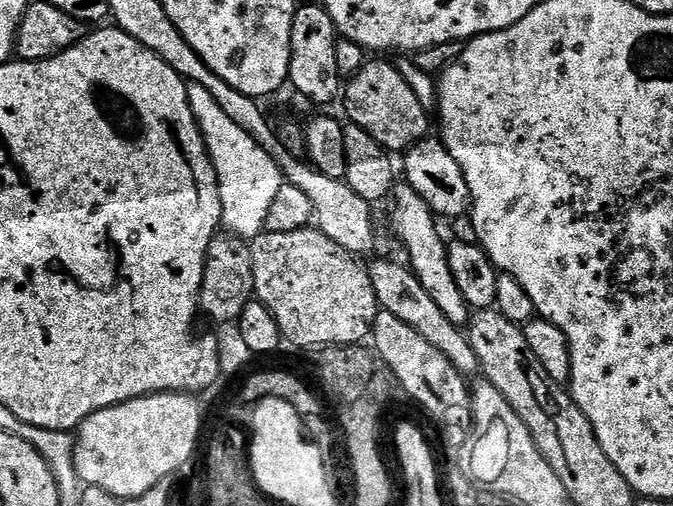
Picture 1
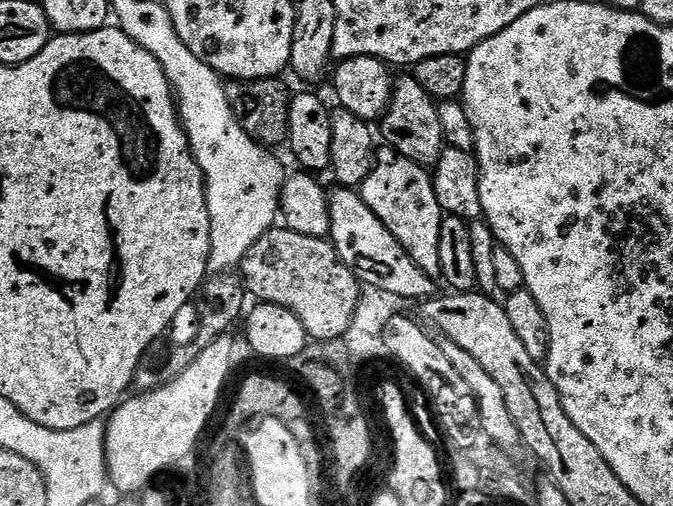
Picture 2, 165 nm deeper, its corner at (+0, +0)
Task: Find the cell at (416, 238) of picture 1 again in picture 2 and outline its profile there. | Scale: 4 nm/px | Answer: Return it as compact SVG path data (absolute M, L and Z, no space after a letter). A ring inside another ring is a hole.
M381 147L376 154L376 165L359 189L360 197L374 210L374 214L402 242L402 250L418 262L420 269L433 278L440 276L438 262L438 234L446 213L440 208L435 194L433 173L418 162L410 162L393 148Z

